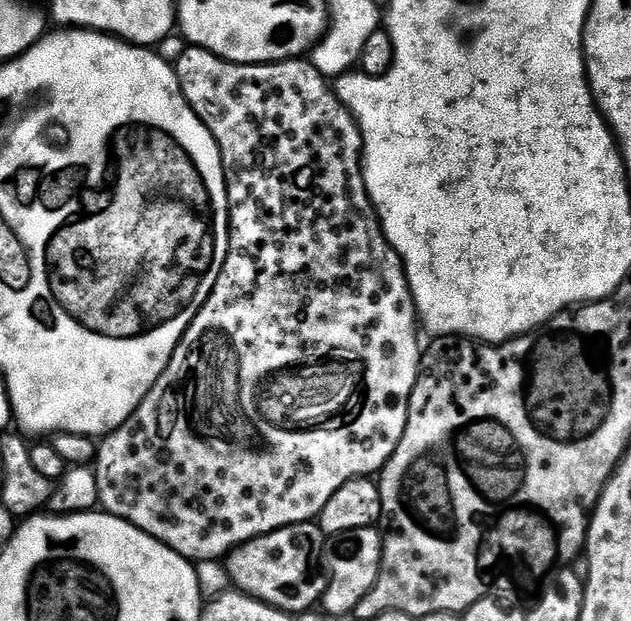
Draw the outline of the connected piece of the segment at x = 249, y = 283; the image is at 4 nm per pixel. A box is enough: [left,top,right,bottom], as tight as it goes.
[94,45,422,561]

